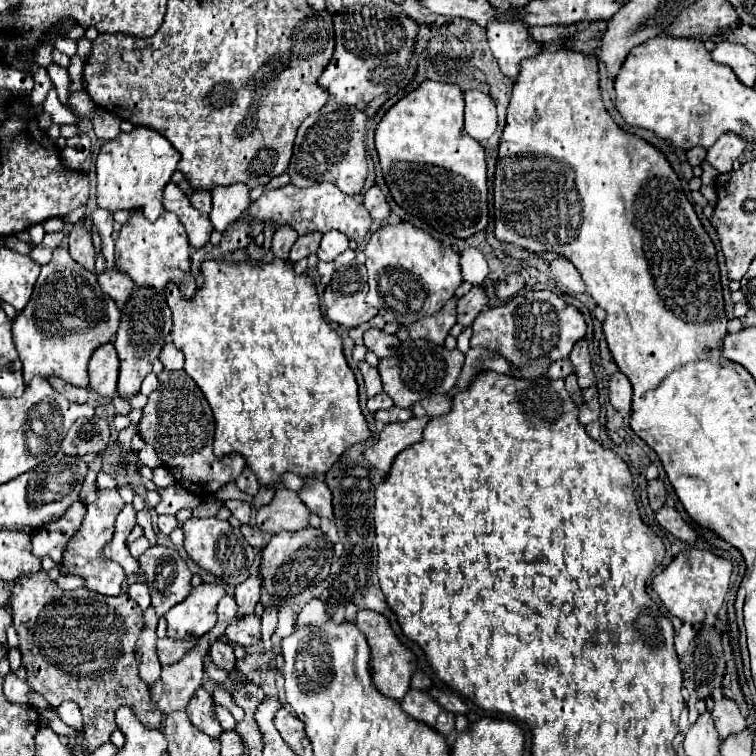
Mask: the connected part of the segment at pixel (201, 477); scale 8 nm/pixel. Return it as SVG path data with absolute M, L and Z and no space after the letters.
M164 369L158 375L158 381L160 385L148 395L148 403L138 423L140 437L144 437L144 441L156 449L178 485L194 491L200 497L208 497L226 483L232 483L242 473L246 459L240 453L228 453L224 457L214 455L214 417L208 401L204 399L200 387L194 383L192 377L188 377L182 369Z

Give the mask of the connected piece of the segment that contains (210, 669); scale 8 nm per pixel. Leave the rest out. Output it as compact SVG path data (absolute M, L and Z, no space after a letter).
M204 655L204 668L206 673L213 679L217 684L222 684L227 678L227 672L223 669L218 668L208 655Z

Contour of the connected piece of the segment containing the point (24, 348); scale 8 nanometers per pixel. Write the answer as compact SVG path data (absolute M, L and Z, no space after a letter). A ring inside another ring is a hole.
M58 247L52 261L42 265L32 299L12 323L14 343L24 365L24 381L28 383L34 375L58 375L72 385L88 387L88 359L96 347L114 337L120 317L116 301L100 289L96 273L80 267L68 249Z

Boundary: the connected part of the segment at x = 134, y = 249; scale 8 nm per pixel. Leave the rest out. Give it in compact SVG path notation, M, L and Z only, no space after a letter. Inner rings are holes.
M140 209L132 211L130 219L122 225L120 235L116 239L116 267L120 271L128 273L136 285L148 285L148 287L156 287L158 291L162 291L166 287L166 283L174 281L180 287L180 291L184 293L184 297L188 297L188 299L196 291L196 279L190 271L190 245L184 235L184 225L180 225L180 219L176 219L176 215L172 215L170 211L162 213L156 221L148 221Z

